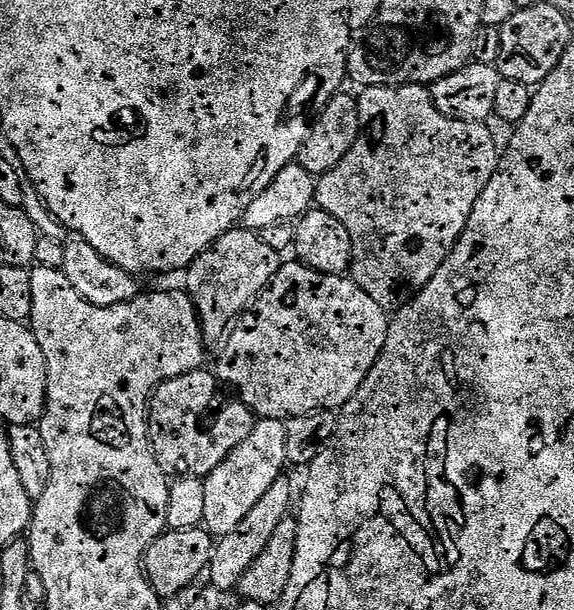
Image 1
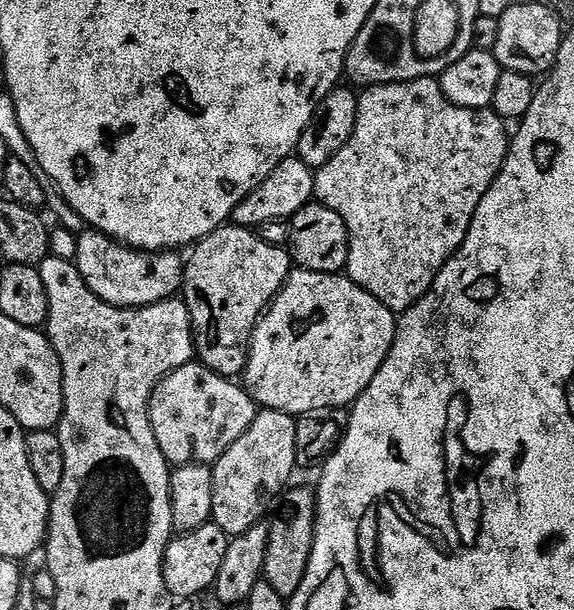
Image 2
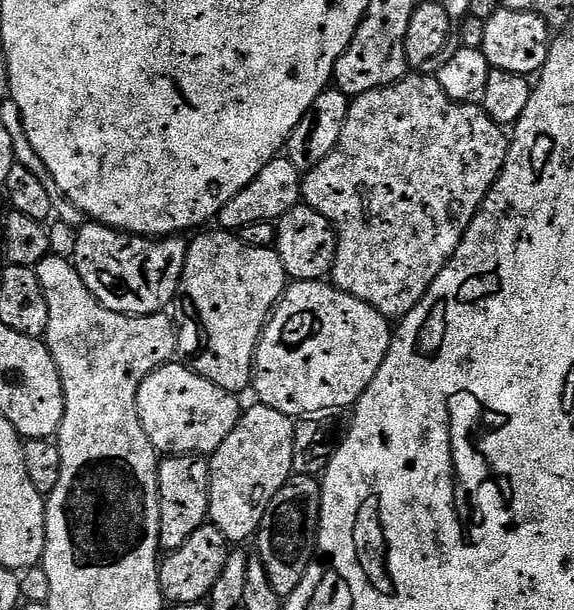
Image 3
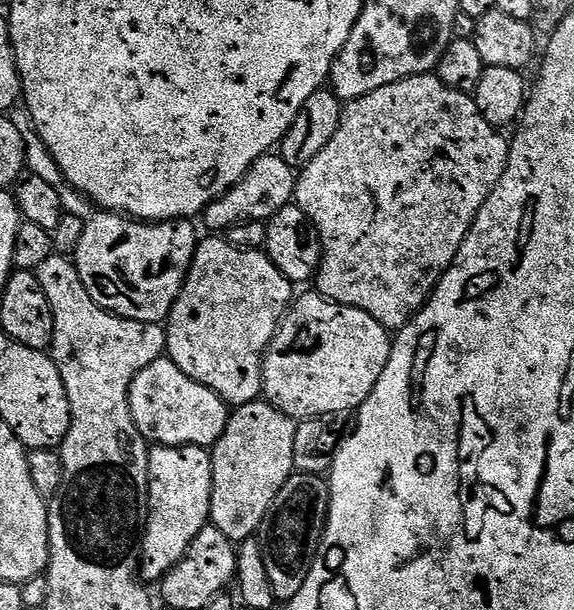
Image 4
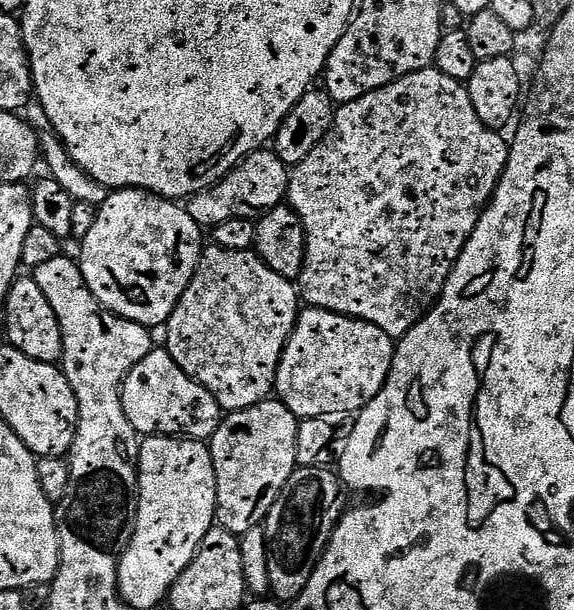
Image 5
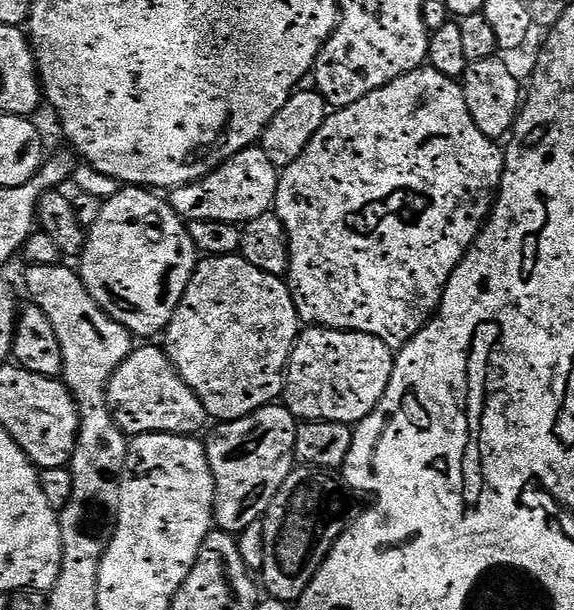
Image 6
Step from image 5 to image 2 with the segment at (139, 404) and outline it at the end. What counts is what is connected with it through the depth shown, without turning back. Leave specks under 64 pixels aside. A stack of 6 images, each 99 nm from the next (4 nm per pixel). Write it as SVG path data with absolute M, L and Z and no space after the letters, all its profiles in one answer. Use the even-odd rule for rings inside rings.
M193 362L165 376L148 399L148 418L154 438L169 465L213 465L254 422L258 405L239 383Z

